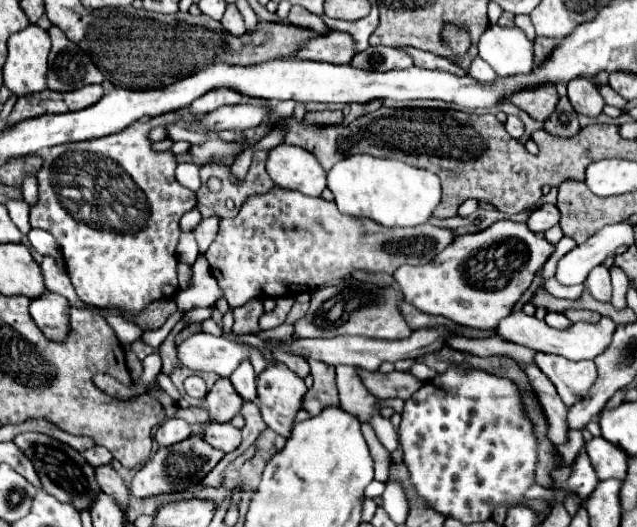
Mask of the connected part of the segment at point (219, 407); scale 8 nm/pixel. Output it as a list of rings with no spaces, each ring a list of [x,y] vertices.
[[[219,379],[213,385],[213,389],[207,393],[205,405],[207,405],[205,409],[209,411],[209,421],[227,423],[239,413],[243,399],[235,393],[229,379]]]

